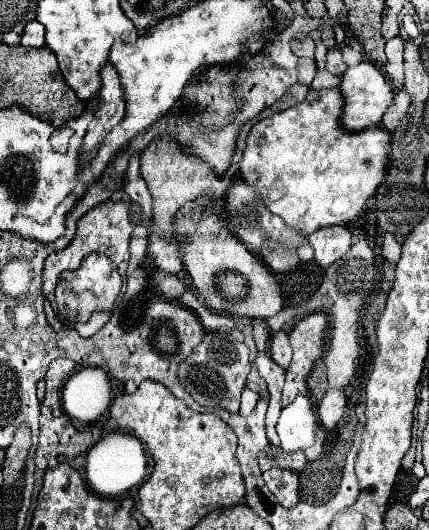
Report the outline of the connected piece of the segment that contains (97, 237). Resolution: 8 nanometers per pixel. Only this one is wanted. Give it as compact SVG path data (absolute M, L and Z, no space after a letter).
M104 201L100 203L98 207L90 209L82 219L78 219L78 229L76 229L76 235L74 239L70 241L70 245L58 253L52 253L48 255L46 263L44 263L44 287L42 287L42 293L46 295L46 299L54 305L54 289L56 289L56 281L58 281L58 275L64 271L64 269L78 269L80 267L80 259L84 259L88 253L104 253L108 259L112 259L120 271L120 275L124 277L126 275L126 267L128 267L128 259L130 259L130 251L128 251L128 243L132 239L132 233L134 233L134 219L132 219L132 213L130 213L130 201Z

